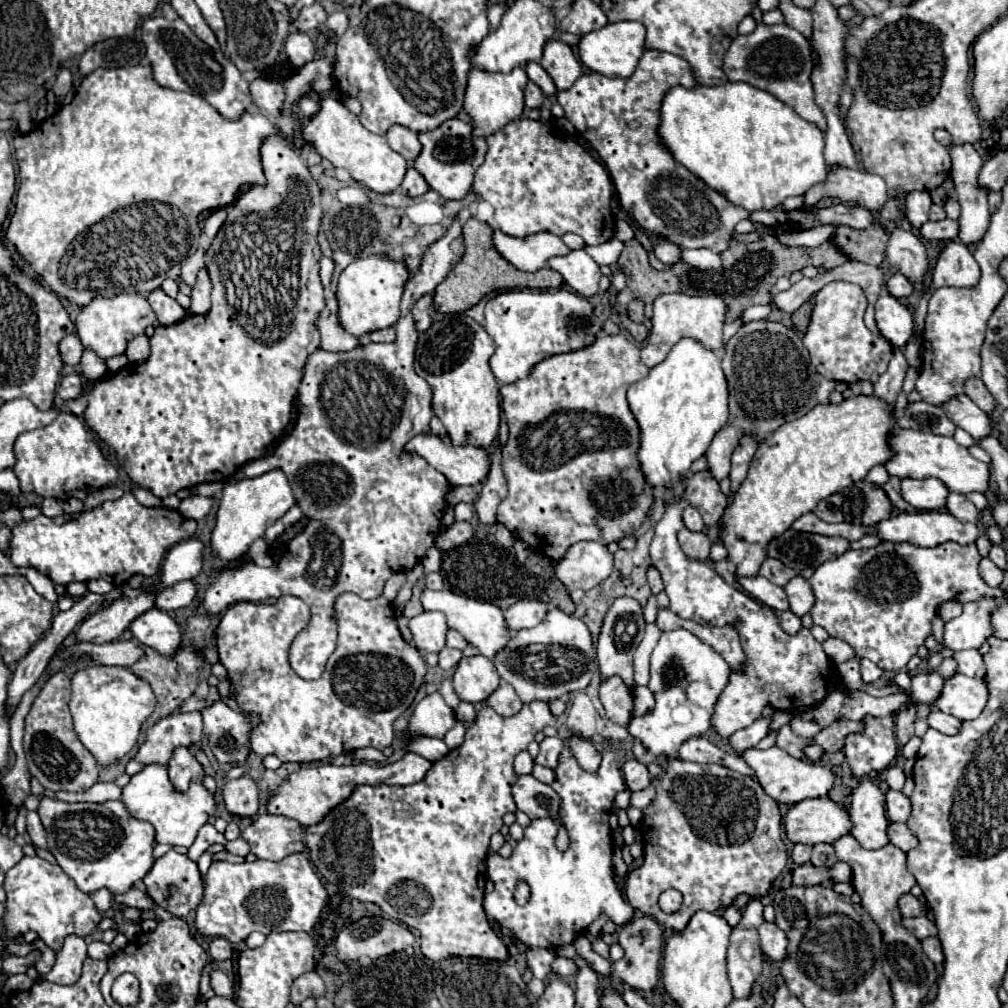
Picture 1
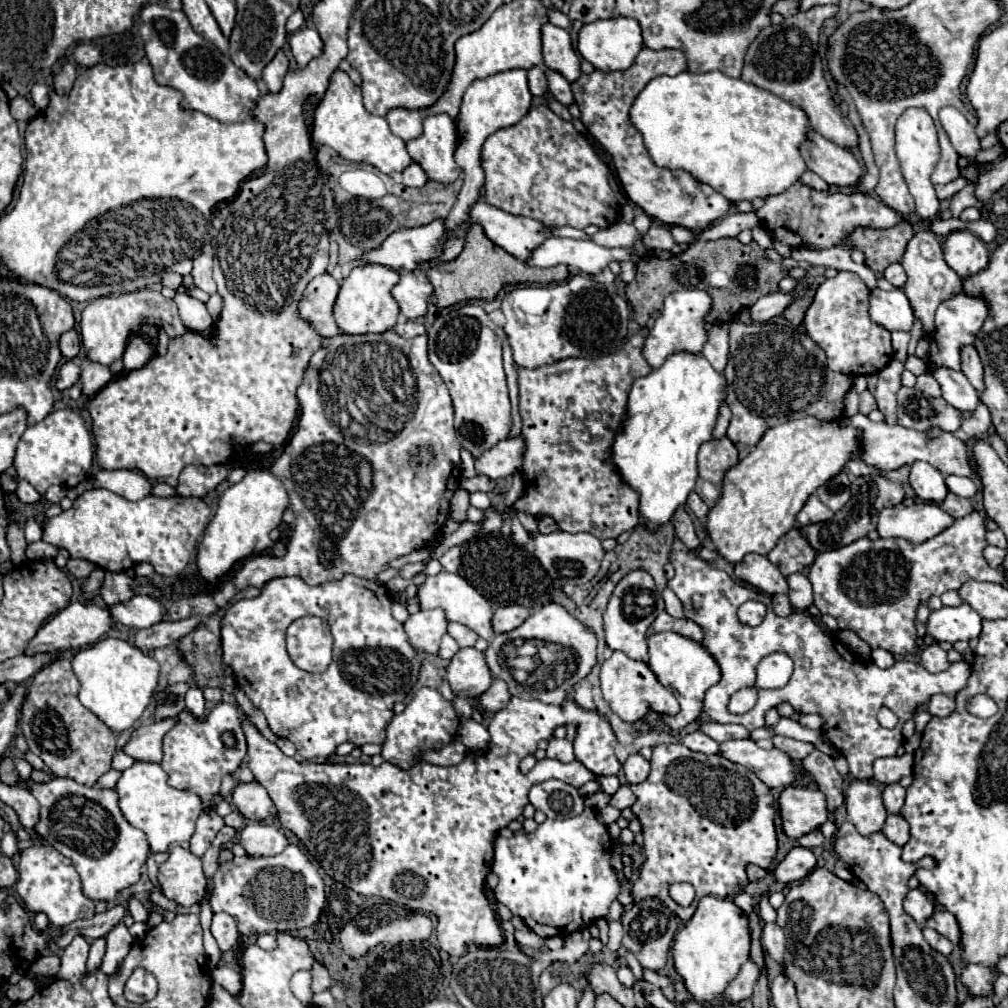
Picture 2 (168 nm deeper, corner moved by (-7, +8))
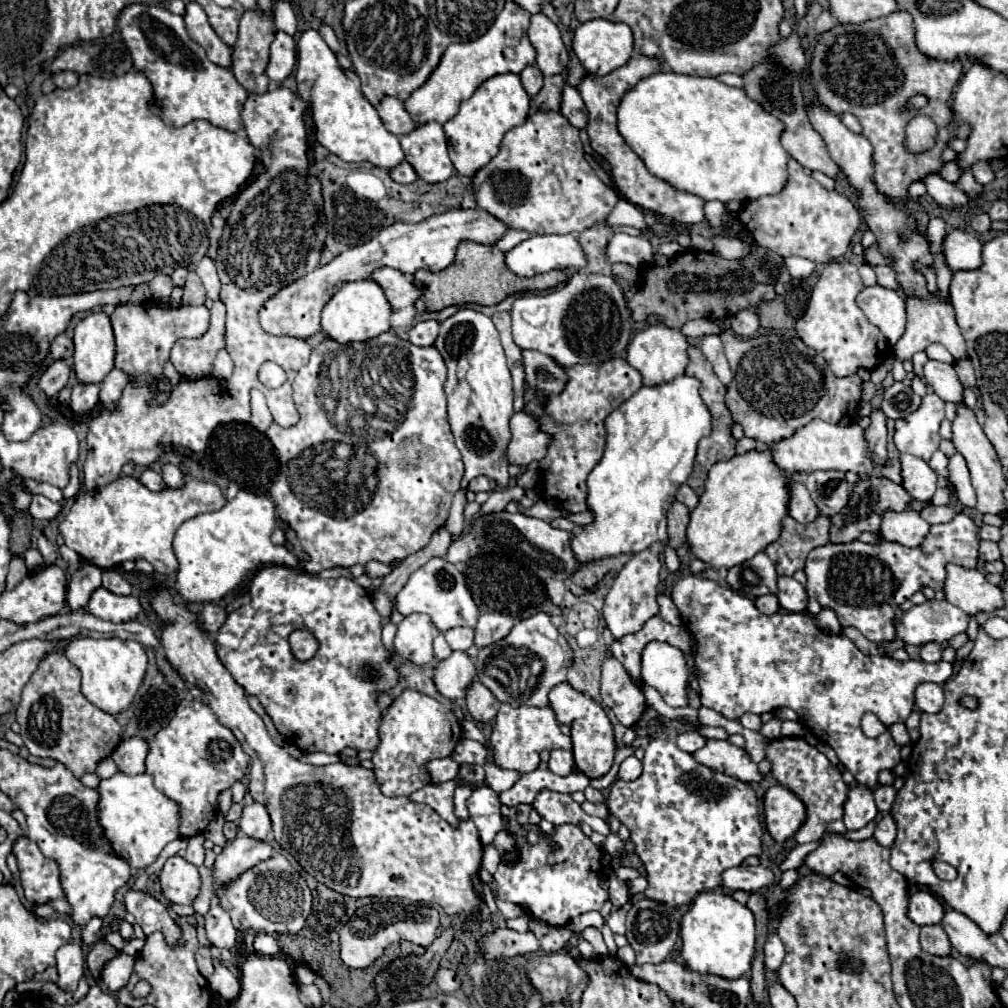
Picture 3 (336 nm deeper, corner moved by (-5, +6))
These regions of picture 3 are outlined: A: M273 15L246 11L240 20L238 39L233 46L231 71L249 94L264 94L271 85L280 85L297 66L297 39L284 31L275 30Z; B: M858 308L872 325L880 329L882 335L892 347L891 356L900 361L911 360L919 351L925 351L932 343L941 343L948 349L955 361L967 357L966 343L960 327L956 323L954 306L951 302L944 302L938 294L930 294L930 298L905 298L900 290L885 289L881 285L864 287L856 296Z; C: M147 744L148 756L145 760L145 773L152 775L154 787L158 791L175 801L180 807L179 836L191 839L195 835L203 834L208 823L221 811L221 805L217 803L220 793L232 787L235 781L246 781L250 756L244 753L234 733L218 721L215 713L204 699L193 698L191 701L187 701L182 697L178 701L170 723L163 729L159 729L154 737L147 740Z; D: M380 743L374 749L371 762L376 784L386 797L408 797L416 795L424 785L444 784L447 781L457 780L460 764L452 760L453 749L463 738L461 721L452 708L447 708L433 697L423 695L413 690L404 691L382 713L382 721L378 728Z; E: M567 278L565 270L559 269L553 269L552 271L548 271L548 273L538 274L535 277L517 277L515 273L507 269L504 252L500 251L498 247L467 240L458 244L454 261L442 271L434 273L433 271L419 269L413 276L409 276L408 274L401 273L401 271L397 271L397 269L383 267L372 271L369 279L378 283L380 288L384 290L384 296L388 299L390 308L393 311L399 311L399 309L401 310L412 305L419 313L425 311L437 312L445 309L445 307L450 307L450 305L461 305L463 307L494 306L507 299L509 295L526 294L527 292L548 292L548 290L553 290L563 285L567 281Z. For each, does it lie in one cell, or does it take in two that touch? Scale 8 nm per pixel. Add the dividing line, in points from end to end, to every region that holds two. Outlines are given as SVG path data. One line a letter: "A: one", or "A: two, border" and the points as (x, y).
A: two, border (276, 30), (269, 45), (268, 61), (265, 69), (267, 77), (272, 83)
B: two, border (905, 298), (905, 327), (903, 333), (891, 346)
C: one
D: two, border (450, 756), (434, 758), (425, 765), (431, 783)
E: two, border (413, 276), (415, 284), (421, 291), (414, 301), (414, 305)

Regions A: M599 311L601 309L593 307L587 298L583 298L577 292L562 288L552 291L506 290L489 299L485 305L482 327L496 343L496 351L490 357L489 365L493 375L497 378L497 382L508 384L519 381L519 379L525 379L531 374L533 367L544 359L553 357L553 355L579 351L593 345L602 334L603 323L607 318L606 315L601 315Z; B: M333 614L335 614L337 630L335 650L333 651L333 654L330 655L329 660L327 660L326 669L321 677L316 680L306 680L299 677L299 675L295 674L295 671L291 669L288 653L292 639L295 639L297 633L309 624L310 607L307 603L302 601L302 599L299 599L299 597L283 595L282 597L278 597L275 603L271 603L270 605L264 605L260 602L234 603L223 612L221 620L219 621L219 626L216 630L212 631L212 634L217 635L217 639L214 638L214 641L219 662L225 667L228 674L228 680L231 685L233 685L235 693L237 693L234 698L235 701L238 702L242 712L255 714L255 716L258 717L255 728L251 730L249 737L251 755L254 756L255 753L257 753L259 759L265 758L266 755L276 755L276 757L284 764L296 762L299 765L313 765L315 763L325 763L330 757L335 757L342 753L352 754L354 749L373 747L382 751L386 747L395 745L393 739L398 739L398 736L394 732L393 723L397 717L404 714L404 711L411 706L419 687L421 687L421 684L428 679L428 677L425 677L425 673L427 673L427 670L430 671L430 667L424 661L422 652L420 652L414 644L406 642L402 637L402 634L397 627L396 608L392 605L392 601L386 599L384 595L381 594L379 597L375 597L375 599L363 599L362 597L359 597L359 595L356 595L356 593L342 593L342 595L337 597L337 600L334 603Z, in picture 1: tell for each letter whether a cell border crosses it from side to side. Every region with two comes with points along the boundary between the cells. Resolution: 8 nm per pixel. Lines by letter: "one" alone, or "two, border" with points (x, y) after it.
A: one
B: one

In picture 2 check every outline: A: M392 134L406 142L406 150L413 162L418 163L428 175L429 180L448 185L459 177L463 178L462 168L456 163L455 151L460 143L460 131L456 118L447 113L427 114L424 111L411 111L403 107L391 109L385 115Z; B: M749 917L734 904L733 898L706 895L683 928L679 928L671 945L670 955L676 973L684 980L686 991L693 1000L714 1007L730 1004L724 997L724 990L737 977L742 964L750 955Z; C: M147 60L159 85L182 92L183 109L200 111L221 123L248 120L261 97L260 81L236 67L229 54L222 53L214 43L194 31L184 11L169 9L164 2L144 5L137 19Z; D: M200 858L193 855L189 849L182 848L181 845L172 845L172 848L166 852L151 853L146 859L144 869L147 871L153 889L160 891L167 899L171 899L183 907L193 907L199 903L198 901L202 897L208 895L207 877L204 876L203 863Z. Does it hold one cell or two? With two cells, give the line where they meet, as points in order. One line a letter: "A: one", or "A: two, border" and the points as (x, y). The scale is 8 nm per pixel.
A: two, border (424, 115), (422, 118), (421, 134), (406, 142)
B: one
C: one
D: two, border (168, 851), (167, 859), (157, 869), (156, 877), (161, 892)

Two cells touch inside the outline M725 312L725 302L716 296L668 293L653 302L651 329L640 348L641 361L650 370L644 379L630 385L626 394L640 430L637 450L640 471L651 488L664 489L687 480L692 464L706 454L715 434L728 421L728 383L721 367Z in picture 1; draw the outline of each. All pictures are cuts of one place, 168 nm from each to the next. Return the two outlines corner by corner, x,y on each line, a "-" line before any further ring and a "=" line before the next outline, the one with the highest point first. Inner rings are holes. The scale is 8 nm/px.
682,293
661,294
655,298
652,307
651,329
640,348
641,361
648,368
662,363
673,345
681,339
695,339
705,349
721,353
724,350
723,327
725,302
716,296
684,295
=
681,339
673,345
662,363
650,368
644,379
627,388
629,408
639,425
640,440
637,459
640,471
651,488
667,488
688,479
692,464
706,454
715,434
728,421
728,383
721,367
721,353
705,349
695,339

